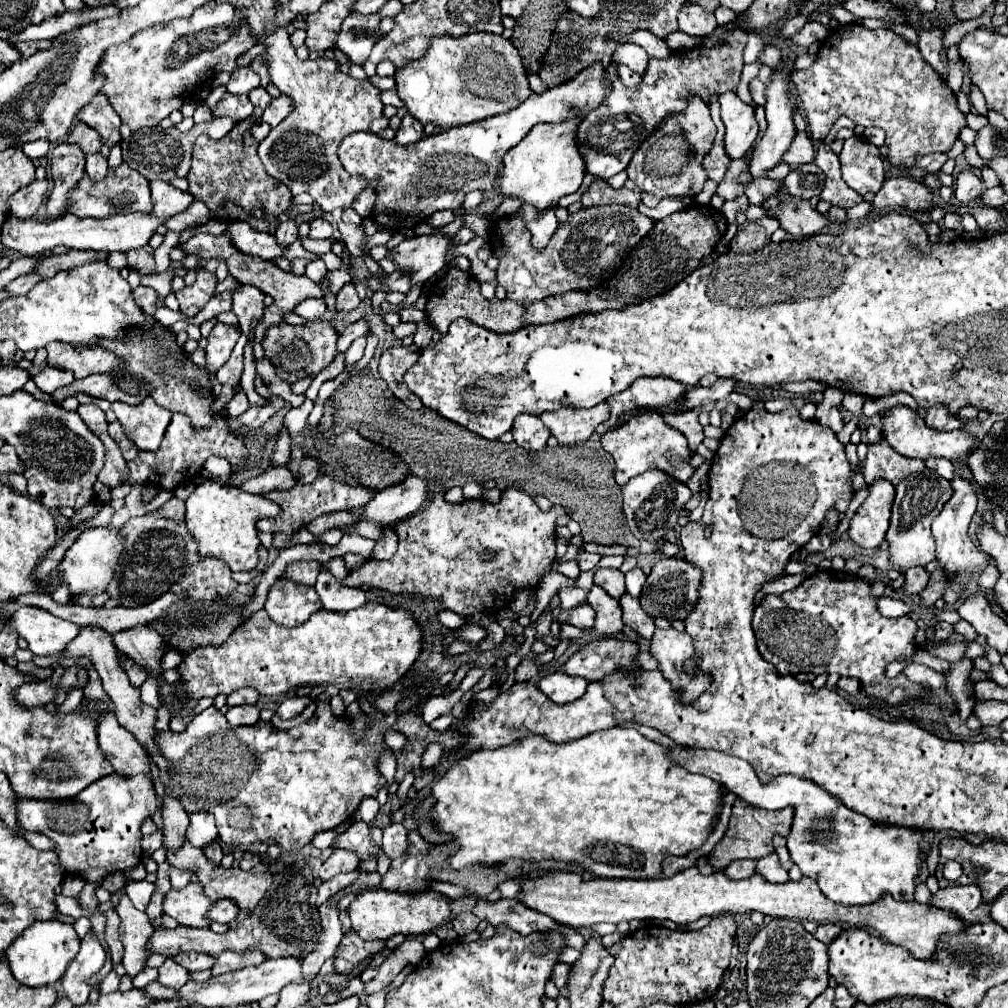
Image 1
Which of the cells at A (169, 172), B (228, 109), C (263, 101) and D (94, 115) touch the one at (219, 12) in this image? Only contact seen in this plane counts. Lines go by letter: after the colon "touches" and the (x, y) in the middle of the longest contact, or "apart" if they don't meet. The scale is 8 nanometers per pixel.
A: touches (144, 128)
B: apart
C: apart
D: touches (111, 106)

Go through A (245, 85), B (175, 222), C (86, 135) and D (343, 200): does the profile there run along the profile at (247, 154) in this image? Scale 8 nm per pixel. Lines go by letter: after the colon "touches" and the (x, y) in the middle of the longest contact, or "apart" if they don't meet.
A: apart
B: touches (205, 204)
C: apart
D: touches (271, 175)

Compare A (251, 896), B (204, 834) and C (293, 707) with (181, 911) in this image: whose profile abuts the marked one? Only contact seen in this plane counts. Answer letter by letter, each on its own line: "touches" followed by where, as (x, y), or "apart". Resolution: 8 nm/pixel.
A: touches (204, 890)
B: apart
C: apart

